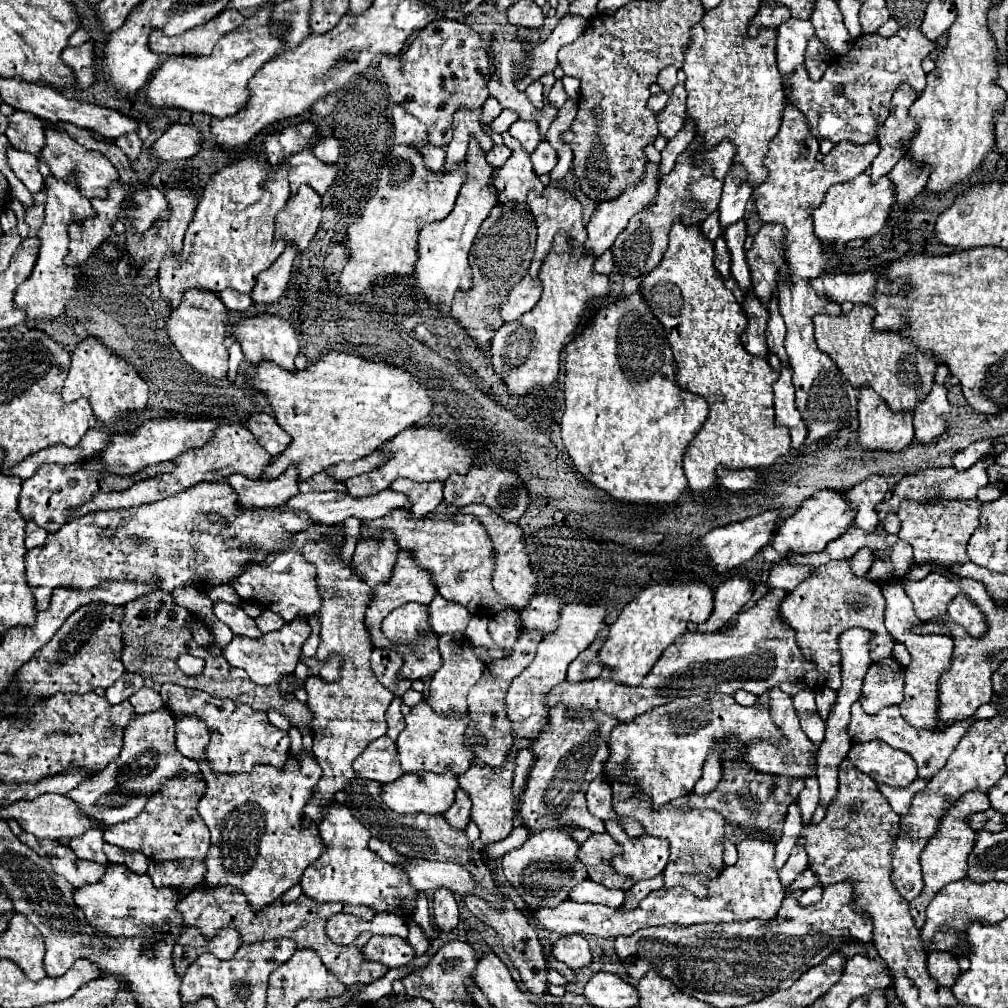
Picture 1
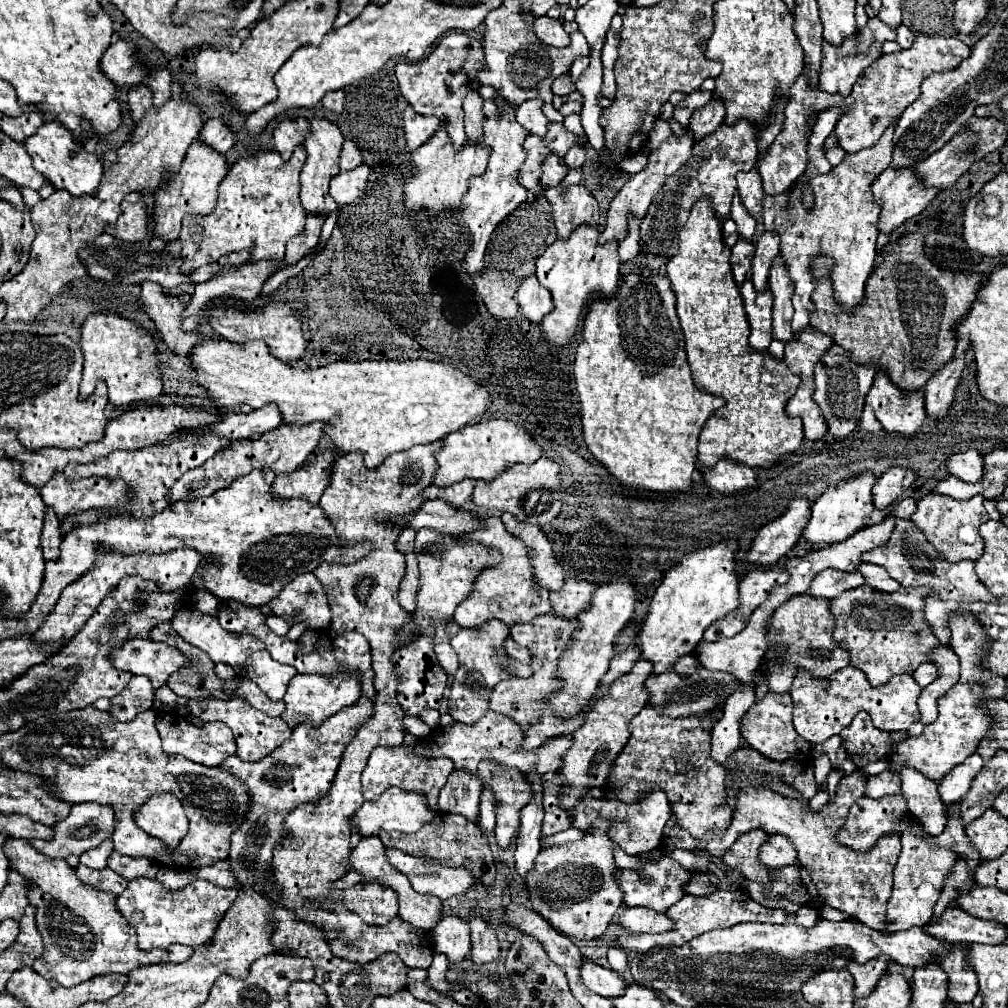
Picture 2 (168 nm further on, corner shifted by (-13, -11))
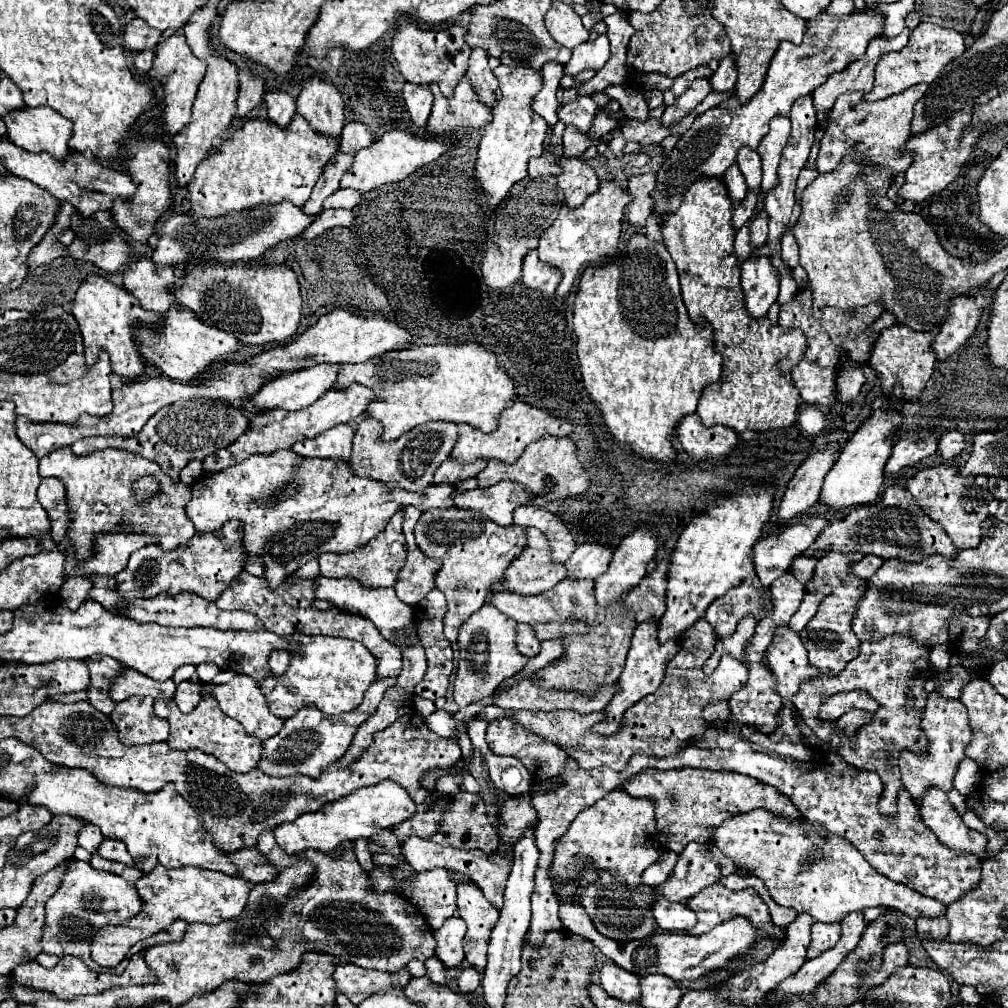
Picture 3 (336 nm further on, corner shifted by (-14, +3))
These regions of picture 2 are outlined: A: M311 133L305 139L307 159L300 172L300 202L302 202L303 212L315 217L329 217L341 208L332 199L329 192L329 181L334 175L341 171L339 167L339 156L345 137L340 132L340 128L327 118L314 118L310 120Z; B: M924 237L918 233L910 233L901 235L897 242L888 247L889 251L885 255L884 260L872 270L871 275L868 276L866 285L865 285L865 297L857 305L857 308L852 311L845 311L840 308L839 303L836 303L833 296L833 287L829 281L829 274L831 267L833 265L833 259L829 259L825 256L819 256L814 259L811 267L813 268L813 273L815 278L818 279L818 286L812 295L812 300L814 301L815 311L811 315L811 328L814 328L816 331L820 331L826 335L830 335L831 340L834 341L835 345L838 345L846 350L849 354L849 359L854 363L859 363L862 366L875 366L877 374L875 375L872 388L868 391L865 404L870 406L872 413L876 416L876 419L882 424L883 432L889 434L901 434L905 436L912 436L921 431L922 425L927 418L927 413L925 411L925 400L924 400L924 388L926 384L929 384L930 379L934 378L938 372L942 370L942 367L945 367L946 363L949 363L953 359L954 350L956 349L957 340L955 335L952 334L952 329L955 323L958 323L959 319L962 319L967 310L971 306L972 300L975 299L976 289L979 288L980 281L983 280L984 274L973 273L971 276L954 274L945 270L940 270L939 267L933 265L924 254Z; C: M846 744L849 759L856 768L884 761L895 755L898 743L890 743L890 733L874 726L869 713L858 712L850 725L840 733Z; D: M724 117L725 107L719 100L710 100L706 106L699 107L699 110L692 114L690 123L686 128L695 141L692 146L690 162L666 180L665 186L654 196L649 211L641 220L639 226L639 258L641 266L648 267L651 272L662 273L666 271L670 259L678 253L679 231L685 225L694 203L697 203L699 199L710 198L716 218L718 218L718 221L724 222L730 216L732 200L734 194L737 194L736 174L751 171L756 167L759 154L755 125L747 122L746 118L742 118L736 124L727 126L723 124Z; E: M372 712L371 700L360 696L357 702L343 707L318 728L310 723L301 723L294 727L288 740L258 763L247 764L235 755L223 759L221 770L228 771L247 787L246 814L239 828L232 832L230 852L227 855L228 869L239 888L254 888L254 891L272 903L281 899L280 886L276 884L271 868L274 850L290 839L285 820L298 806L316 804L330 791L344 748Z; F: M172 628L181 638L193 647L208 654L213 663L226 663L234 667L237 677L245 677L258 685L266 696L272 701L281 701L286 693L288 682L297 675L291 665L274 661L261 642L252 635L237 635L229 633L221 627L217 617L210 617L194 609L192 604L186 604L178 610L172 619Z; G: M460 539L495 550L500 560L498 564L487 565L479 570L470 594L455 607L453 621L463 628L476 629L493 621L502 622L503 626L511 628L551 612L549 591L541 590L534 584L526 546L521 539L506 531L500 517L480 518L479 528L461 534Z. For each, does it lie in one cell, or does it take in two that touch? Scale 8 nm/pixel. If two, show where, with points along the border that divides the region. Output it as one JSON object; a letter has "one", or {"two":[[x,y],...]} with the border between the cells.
{"A":"one","B":{"two":[[877,370],[879,369],[904,395],[922,390]]},"C":"one","D":{"two":[[723,124],[700,140],[695,141]]},"E":"one","F":"one","G":"one"}

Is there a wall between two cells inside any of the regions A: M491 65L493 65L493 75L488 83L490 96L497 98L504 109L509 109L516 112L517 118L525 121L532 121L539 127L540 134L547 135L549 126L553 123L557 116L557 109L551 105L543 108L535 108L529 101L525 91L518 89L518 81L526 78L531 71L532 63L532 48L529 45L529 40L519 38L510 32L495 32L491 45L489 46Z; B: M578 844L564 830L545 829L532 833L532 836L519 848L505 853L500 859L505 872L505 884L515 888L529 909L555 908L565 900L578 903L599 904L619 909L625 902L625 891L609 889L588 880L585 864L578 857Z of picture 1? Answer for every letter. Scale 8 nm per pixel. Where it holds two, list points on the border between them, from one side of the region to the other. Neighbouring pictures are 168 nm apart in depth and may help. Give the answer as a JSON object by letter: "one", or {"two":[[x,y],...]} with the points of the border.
{"A":"one","B":{"two":[[587,879],[583,879],[569,893],[570,899]]}}

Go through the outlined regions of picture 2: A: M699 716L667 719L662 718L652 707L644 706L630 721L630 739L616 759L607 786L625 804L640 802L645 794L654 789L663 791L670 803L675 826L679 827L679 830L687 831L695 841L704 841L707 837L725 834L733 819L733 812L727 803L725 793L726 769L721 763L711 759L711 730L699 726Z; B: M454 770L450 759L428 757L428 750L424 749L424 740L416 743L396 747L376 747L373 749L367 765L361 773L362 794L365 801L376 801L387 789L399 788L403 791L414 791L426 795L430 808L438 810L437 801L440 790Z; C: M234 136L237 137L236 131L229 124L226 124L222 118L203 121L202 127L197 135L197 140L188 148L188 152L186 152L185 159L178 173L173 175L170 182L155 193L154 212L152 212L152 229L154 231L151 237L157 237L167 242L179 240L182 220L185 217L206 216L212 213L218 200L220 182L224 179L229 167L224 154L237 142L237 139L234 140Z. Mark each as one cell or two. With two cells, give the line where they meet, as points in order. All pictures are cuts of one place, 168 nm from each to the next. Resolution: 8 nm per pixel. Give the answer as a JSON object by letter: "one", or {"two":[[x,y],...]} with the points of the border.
{"A":"one","B":"one","C":{"two":[[197,140],[199,139],[223,154]]}}

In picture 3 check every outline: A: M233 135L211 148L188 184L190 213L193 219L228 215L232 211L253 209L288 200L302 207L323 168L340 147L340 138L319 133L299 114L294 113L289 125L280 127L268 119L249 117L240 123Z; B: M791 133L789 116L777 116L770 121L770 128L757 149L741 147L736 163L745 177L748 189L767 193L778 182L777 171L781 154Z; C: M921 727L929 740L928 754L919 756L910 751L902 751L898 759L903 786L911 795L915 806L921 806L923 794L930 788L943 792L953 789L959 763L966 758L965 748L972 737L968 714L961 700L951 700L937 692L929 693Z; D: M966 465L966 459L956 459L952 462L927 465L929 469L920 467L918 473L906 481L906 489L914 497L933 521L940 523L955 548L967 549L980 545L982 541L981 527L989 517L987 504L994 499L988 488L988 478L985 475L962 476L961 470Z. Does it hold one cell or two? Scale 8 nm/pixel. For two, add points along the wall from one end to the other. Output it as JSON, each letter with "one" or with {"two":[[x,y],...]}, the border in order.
{"A":"one","B":{"two":[[756,149],[761,161],[761,177],[759,182],[761,189]]},"C":"one","D":"one"}

